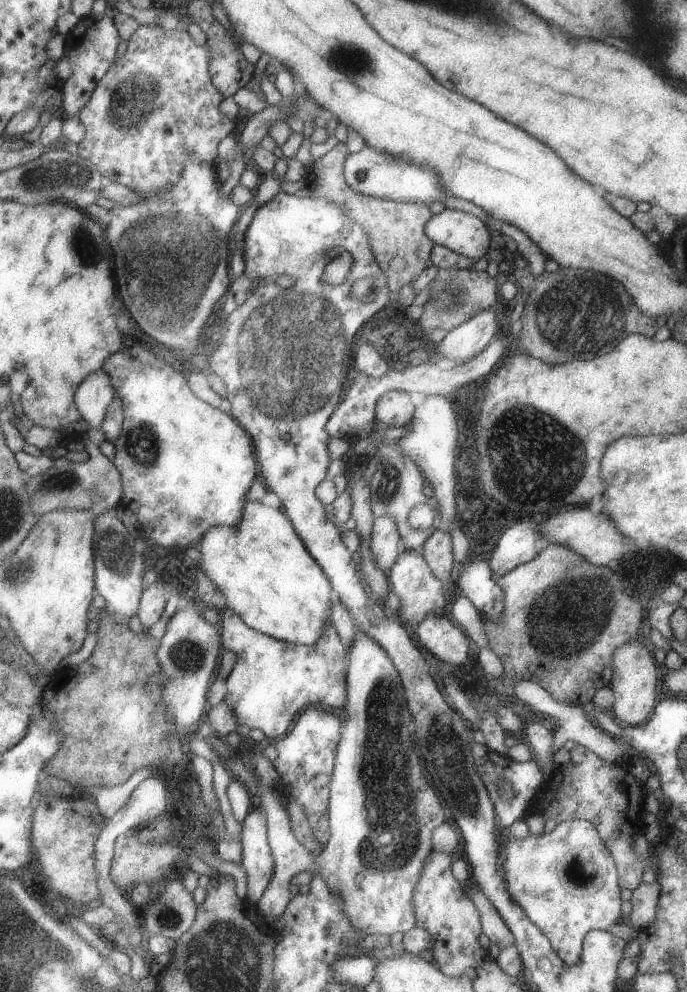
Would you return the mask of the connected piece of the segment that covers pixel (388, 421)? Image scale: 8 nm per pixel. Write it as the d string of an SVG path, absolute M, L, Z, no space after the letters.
M390 391L378 401L376 421L384 427L406 427L416 418L416 409L409 392Z

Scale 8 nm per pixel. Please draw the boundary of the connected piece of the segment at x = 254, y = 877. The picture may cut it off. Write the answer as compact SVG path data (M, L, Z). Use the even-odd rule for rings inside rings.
M262 806L261 810L256 809L252 811L248 815L248 818L245 820L243 824L243 843L245 846L243 867L248 874L248 899L255 907L258 907L262 900L262 897L268 890L268 887L271 885L272 879L275 877L277 865L275 859L275 851L273 850L269 839L269 818L267 817L267 814L264 814L264 812L262 812Z

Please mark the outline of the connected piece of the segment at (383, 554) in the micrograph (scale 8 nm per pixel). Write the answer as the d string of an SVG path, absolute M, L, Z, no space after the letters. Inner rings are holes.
M393 516L380 517L375 522L373 551L382 570L392 570L405 552L400 527Z

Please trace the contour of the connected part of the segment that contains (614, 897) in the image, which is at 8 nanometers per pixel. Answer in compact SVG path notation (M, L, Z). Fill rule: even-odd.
M584 819L564 821L550 834L529 834L524 840L510 838L504 846L507 852L505 871L515 899L528 911L531 919L552 939L558 954L569 965L581 962L583 940L592 929L607 929L620 918L620 888L614 857L607 849L595 823Z

